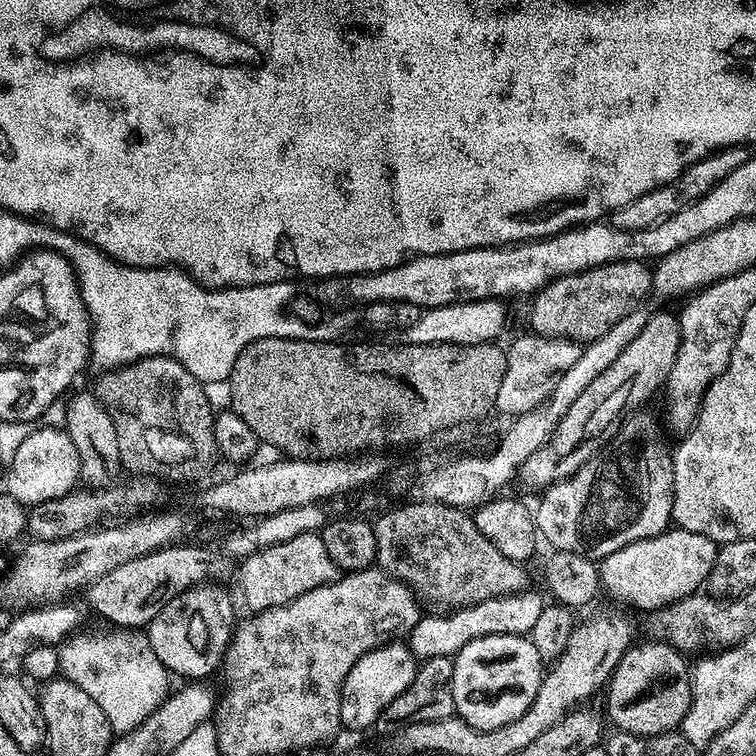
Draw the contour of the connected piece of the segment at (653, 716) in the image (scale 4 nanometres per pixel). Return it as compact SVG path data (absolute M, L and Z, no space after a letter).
M663 642L647 643L633 643L606 683L609 718L619 731L635 736L677 731L692 705L690 664L684 661L685 653Z

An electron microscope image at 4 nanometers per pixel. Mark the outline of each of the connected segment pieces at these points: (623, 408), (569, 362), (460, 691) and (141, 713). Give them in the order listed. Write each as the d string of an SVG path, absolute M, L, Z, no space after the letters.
M653 311L648 317L646 326L638 330L638 338L578 394L574 406L558 422L554 434L526 462L522 462L518 480L528 488L543 490L551 484L557 484L574 475L591 456L596 455L608 441L615 438L618 425L629 415L630 409L636 410L656 391L667 385L668 375L678 358L680 345L680 322L675 315L668 312Z
M535 334L520 336L512 345L507 345L506 375L502 378L495 411L507 418L515 418L534 410L548 401L549 394L558 386L558 378L578 362L582 348L573 340L555 340Z
M510 634L474 638L456 653L452 665L455 715L478 730L498 730L498 726L522 718L530 710L546 671L531 638Z
M116 628L108 631L112 632L92 632L89 636L78 636L79 634L68 636L58 648L60 672L65 679L76 683L82 690L86 690L95 702L98 702L106 718L109 719L113 733L123 734L146 722L146 718L150 718L150 714L154 714L154 710L158 710L162 702L168 699L170 673L162 666L162 662L158 662L158 654L154 654L150 646L147 631L134 628Z

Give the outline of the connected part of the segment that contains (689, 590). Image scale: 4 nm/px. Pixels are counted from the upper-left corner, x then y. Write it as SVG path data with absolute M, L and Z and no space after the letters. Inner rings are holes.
M672 526L667 532L654 538L642 538L638 542L630 542L622 546L622 550L614 550L614 554L599 561L600 586L620 604L629 604L632 608L648 608L647 610L664 608L675 600L697 595L705 587L710 570L716 561L717 551L718 545L710 538L706 538L706 534L694 534L685 528Z

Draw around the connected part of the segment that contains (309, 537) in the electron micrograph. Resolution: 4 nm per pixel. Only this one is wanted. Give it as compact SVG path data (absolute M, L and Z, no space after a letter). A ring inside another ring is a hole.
M315 532L298 534L298 538L290 538L290 542L278 542L278 546L270 546L250 554L239 565L238 576L239 572L240 592L244 595L245 606L252 612L288 604L318 586L332 584L342 575L330 554L326 554L322 538Z

